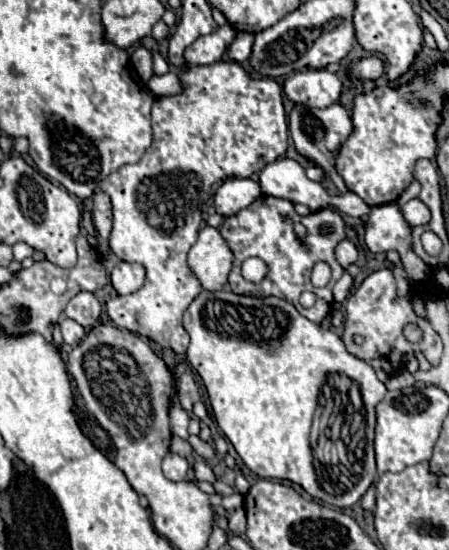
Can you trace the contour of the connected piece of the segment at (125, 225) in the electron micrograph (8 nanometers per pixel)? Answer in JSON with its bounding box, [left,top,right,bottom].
[99,61,287,351]

